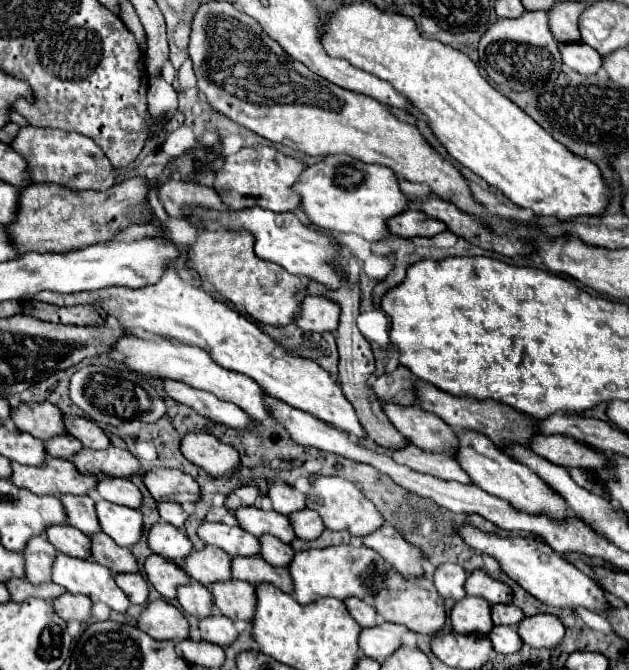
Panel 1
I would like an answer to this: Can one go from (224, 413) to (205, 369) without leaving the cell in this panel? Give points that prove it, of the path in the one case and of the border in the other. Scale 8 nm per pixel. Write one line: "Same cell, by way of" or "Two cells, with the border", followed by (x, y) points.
Two cells, with the border (162, 379), (178, 380), (193, 388), (211, 392), (217, 398), (241, 408), (255, 422)

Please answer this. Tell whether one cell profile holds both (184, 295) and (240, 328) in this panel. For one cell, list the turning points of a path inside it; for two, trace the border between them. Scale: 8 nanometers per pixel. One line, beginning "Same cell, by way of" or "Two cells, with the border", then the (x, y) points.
Same cell, by way of (208, 319)

